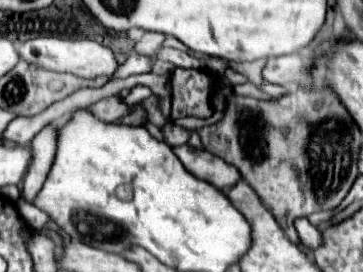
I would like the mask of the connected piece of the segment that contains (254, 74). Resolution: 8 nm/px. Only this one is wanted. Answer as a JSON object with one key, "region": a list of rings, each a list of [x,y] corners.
{"region":[[[254,60],[254,62],[240,62],[240,64],[232,62],[230,66],[232,66],[236,72],[240,72],[240,74],[248,76],[248,80],[250,80],[252,84],[260,86],[260,84],[262,84],[260,70],[262,70],[262,66],[264,66],[264,64],[266,64],[266,60]]]}

